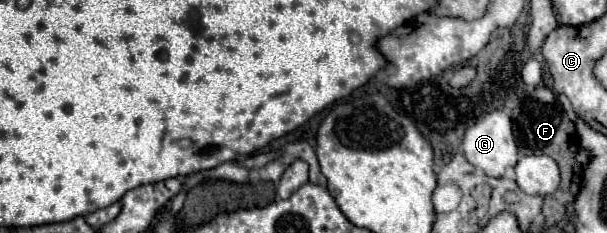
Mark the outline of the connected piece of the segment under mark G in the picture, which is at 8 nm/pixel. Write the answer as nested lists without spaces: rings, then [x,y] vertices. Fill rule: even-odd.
[[[502,111],[488,113],[478,123],[474,123],[472,127],[466,129],[462,149],[464,149],[464,157],[468,159],[468,163],[474,165],[476,169],[482,169],[488,177],[496,177],[496,179],[504,177],[506,169],[514,167],[518,161],[518,147],[516,147],[514,135],[512,135],[510,117],[506,117],[506,113],[502,113]]]

